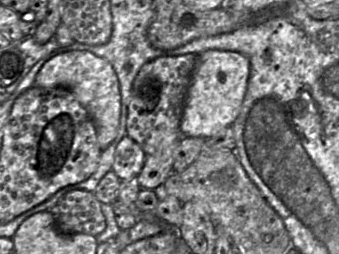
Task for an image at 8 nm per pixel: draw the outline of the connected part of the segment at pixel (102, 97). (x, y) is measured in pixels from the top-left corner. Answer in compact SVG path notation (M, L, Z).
M67 51L50 58L39 70L34 86L43 89L65 87L71 91L93 120L99 147L104 150L115 139L121 116L118 77L105 59L88 51Z

